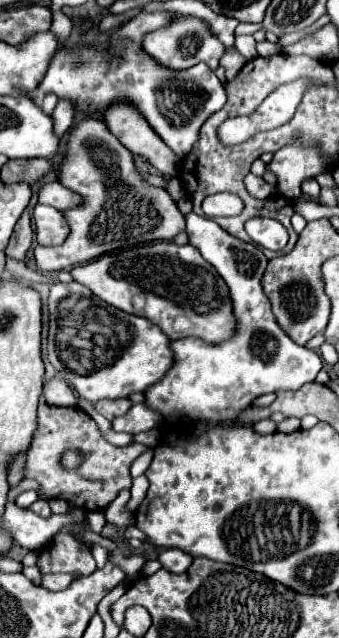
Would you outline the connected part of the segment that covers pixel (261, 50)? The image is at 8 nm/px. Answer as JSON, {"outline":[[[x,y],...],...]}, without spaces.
{"outline":[[[267,40],[258,42],[256,44],[256,50],[258,55],[262,57],[272,56],[282,52],[282,49],[276,43],[271,43]]]}

